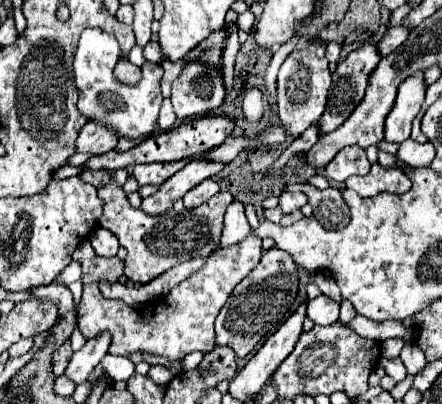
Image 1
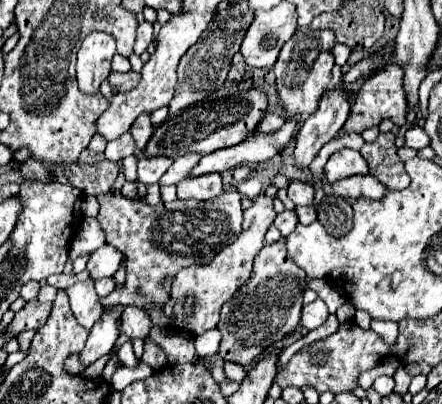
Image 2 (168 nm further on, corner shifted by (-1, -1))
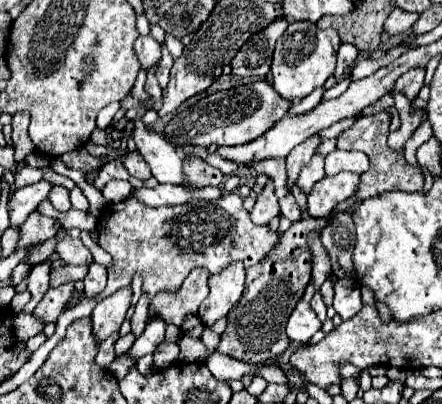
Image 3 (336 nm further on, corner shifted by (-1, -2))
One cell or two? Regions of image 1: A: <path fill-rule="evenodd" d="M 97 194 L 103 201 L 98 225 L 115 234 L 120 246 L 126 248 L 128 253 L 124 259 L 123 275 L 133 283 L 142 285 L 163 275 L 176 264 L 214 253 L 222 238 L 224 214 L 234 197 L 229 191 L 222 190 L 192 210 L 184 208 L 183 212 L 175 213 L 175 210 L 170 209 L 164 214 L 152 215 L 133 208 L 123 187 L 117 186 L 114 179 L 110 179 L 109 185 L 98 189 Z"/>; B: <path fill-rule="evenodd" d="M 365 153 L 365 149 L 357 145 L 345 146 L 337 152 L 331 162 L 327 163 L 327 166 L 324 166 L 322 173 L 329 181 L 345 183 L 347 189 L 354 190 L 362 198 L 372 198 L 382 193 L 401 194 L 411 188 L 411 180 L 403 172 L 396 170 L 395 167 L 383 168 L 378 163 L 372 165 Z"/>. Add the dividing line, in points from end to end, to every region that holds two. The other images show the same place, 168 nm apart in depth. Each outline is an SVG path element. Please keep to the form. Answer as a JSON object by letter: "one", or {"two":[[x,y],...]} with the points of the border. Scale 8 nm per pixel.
{"A":"one","B":{"two":[[372,165],[364,175],[350,175],[344,182]]}}

